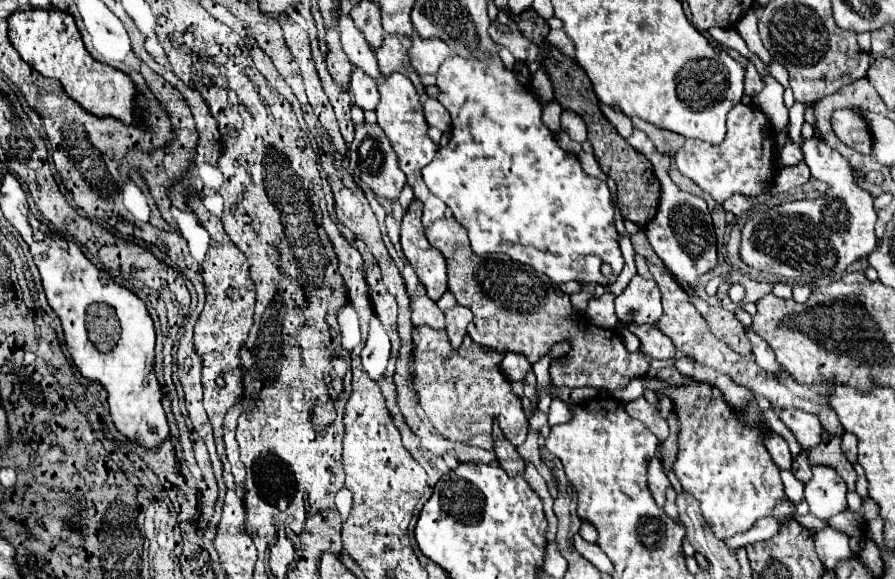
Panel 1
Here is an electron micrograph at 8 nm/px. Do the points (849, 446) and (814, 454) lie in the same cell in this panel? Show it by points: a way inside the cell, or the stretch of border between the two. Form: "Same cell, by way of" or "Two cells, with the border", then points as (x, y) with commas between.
Two cells, with the border (841, 438), (841, 450), (843, 456), (853, 466), (855, 466)

